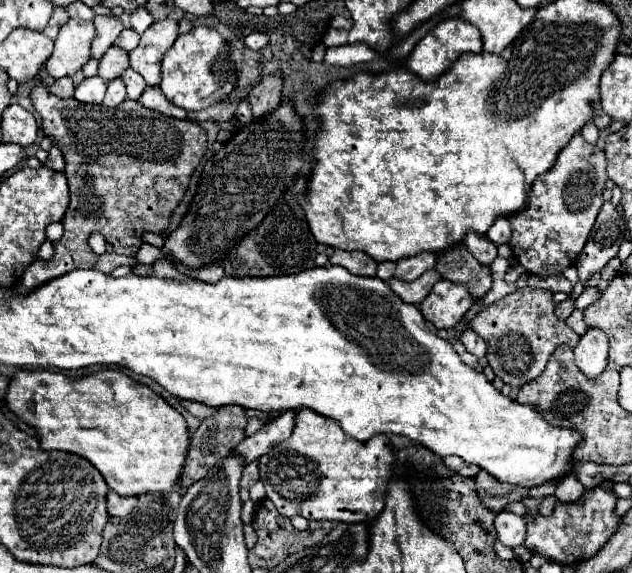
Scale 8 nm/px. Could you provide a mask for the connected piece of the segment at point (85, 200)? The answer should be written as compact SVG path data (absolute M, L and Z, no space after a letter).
M43 81L35 83L31 91L31 103L35 111L41 115L41 127L43 133L63 151L65 155L65 175L69 179L69 191L71 191L71 203L63 217L65 233L59 241L53 243L53 257L49 261L37 259L33 261L25 275L19 281L21 291L31 291L37 285L47 283L49 279L55 279L59 275L65 275L73 269L91 269L97 261L97 255L89 247L87 239L91 233L101 233L105 241L109 241L115 247L115 253L133 257L141 245L141 233L153 231L163 233L169 223L169 215L181 201L189 177L193 169L199 165L201 157L207 149L207 137L205 131L193 123L193 121L179 121L173 117L167 117L163 113L151 111L143 107L139 101L123 101L119 107L107 107L105 105L87 105L79 103L77 99L57 99L49 93L47 85Z

